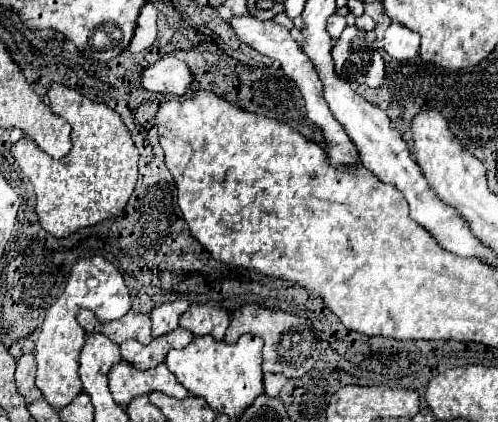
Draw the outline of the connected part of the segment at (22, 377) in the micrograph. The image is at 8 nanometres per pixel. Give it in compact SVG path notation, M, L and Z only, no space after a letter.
M34 354L20 356L18 362L16 362L16 386L18 386L18 392L22 392L22 396L26 398L28 404L42 396L42 392L38 392L38 388L34 384L34 376L36 376Z

